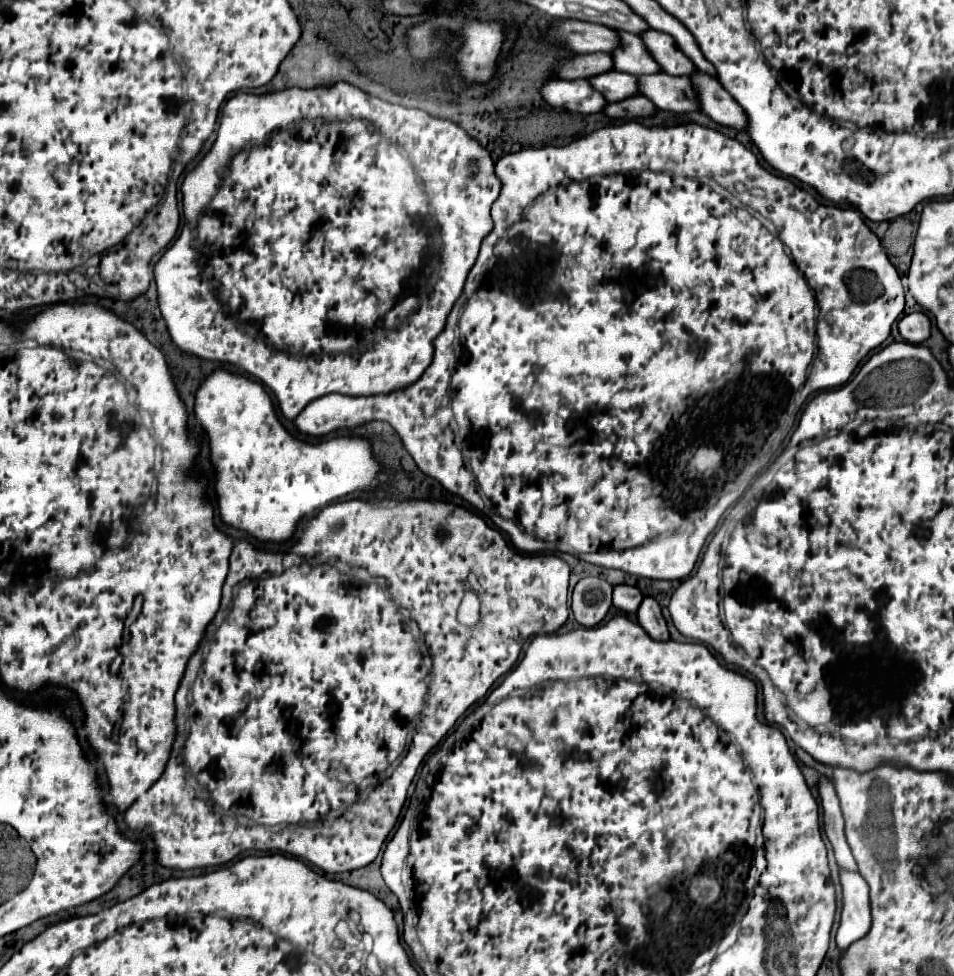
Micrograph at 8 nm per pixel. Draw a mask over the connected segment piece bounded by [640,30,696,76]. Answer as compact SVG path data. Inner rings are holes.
M648 30L646 34L640 34L640 38L644 40L646 48L650 50L650 54L656 58L656 62L666 74L690 76L690 72L696 72L692 60L678 48L678 44L674 44L674 38L670 34Z

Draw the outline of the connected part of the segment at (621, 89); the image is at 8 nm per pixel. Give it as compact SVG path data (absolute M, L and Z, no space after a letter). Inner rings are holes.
M610 70L590 78L590 84L610 100L626 100L626 96L638 96L638 78L632 74L622 74L618 70Z

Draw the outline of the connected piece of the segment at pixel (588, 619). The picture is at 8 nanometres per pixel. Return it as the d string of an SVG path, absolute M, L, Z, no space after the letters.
M582 578L572 592L572 612L582 626L602 622L612 606L612 586L604 578Z

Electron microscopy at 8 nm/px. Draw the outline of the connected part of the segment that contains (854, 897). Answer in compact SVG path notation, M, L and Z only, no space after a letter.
M840 870L842 890L844 890L844 908L842 920L836 934L836 944L844 952L846 946L854 944L870 930L870 900L868 884L858 872Z

